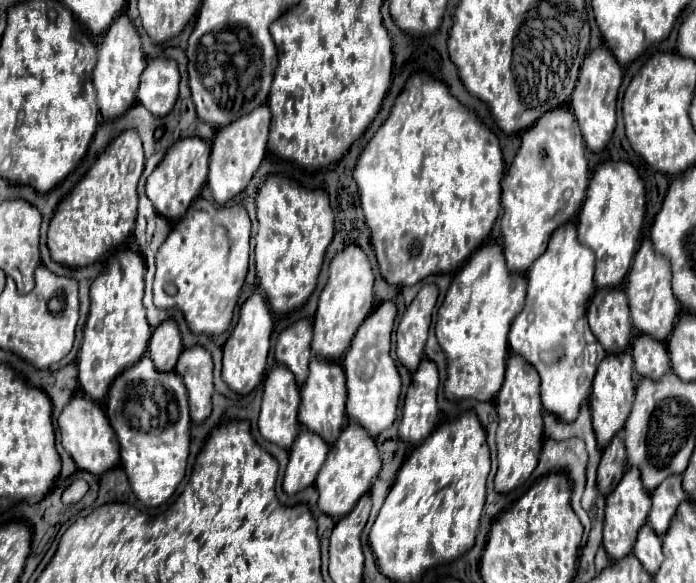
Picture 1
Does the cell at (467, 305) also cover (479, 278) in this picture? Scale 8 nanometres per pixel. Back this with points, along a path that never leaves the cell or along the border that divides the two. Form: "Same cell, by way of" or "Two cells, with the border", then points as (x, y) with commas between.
Same cell, by way of (470, 306)

